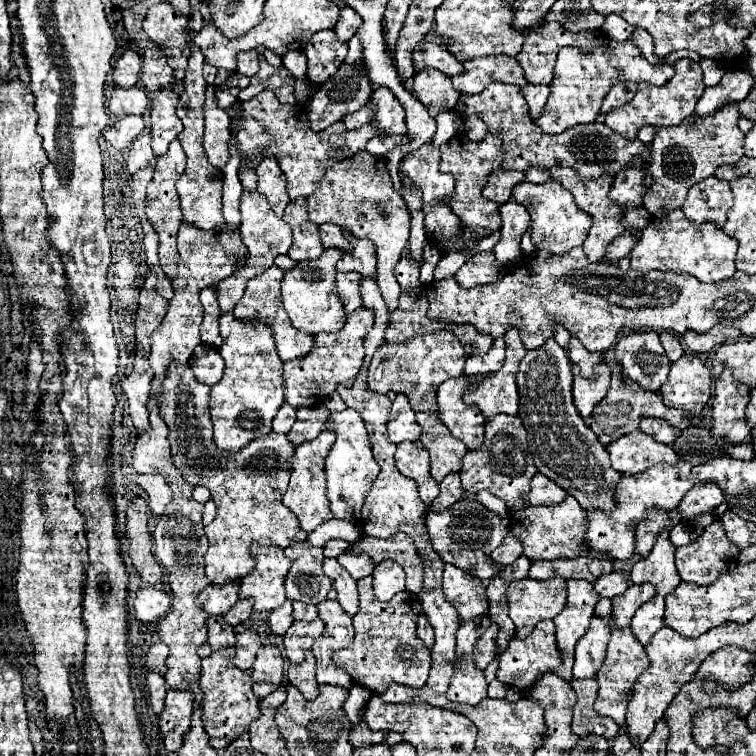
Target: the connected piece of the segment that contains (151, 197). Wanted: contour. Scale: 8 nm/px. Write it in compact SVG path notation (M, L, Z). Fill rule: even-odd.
M178 139L170 143L170 149L166 155L156 159L153 179L149 183L146 191L146 215L150 225L154 227L154 231L158 233L158 241L160 241L160 267L166 273L168 279L176 279L176 265L178 265L178 251L176 251L176 233L180 229L182 223L182 213L179 205L179 198L176 191L176 183L180 175L185 171L186 159L185 153Z

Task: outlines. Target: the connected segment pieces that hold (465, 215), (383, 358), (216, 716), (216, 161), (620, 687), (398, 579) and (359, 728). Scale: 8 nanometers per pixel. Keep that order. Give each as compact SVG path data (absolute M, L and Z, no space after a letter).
M490 133L480 143L472 143L464 135L456 135L454 139L450 139L450 143L444 143L440 147L440 153L442 153L440 171L450 173L456 181L454 195L452 195L452 199L446 199L446 203L450 203L450 209L454 211L454 215L458 215L462 227L466 227L466 231L462 231L462 239L466 239L466 243L462 243L462 247L440 247L440 251L442 251L442 255L452 253L452 251L472 251L480 239L492 235L494 231L498 231L502 227L498 205L494 201L482 199L482 189L486 185L486 177L490 175L490 171L500 169L502 141Z
M436 331L418 335L412 341L392 345L384 343L374 353L368 367L368 387L376 393L404 393L414 411L424 411L428 415L438 415L436 391L438 387L450 379L460 377L464 373L466 351L456 335L450 331Z
M224 647L216 653L212 653L210 657L202 659L202 671L200 671L200 687L202 687L202 727L210 737L210 745L214 749L224 749L228 747L234 739L238 739L238 735L246 733L250 729L250 723L254 719L258 719L260 711L258 711L258 697L252 691L252 677L250 677L250 669L242 671L238 667L234 667L232 659L234 659L236 651L234 647Z
M214 85L206 91L206 103L204 103L204 119L206 119L206 131L204 131L204 151L208 155L208 161L222 169L228 163L228 141L230 141L230 117L224 109L216 105L214 99Z
M608 621L608 627L612 629L612 637L608 643L608 655L602 665L602 669L596 675L598 681L598 699L594 703L596 713L606 715L614 719L620 727L626 727L626 705L630 701L630 695L634 693L634 683L642 671L648 669L648 657L644 653L642 643L634 637L630 627L614 627L612 621Z
M386 559L380 565L376 565L372 579L374 579L374 595L380 601L388 601L390 597L394 597L394 593L404 591L406 575L398 563L394 563L392 559Z
M365 708L361 711L362 721L358 725L354 725L352 731L350 731L350 743L352 747L368 747L368 745L396 745L402 741L402 735L398 733L384 733L384 731L372 731L366 727L366 723L363 721Z

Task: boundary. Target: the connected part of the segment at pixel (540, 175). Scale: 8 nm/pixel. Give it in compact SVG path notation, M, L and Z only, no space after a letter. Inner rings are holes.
M530 168L525 172L526 181L531 183L544 183L550 177L548 170L542 170L539 168Z

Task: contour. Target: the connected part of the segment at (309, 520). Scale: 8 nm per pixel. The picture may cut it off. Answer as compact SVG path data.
M322 431L316 439L310 439L310 441L302 443L300 447L296 447L296 451L292 455L290 483L288 483L288 491L282 495L282 503L298 517L300 527L308 533L312 533L320 523L324 523L332 517L330 503L326 499L326 475L322 469L322 463L326 459L326 455L330 453L332 443L334 443L334 433Z

